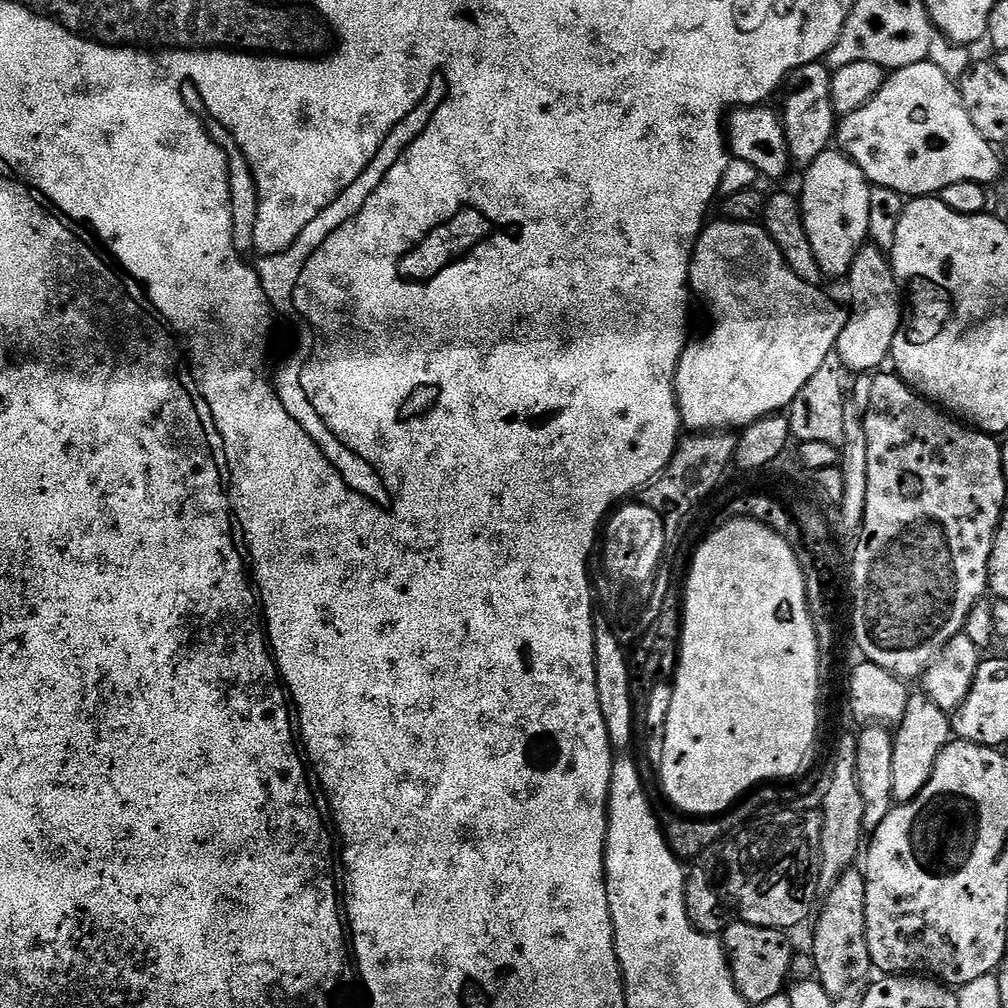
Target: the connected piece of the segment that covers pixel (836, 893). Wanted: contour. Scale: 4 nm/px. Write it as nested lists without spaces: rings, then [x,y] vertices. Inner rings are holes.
[[[856,866],[849,868],[842,874],[842,878],[838,878],[836,885],[826,893],[823,899],[824,905],[821,908],[819,905],[814,916],[816,929],[812,932],[812,948],[810,948],[811,958],[816,964],[814,976],[833,998],[847,997],[852,992],[851,988],[855,984],[863,985],[869,979],[868,972],[873,971],[870,950],[866,944],[866,882],[863,871]]]

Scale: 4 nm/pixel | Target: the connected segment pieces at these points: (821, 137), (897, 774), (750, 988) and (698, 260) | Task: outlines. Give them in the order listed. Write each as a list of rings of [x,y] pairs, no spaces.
[[[824,62],[802,66],[796,72],[793,72],[786,81],[787,88],[789,88],[788,97],[784,100],[784,112],[782,108],[782,119],[784,121],[786,142],[788,143],[788,154],[791,163],[795,165],[795,167],[797,164],[797,169],[803,170],[809,168],[814,162],[814,158],[818,158],[818,154],[829,151],[829,149],[833,147],[838,117],[832,105],[832,99],[830,98],[831,81],[832,72],[827,63]]]
[[[909,695],[906,714],[902,714],[900,723],[895,725],[892,738],[892,798],[896,804],[905,804],[922,794],[922,786],[926,786],[926,782],[930,782],[930,774],[934,774],[934,762],[938,762],[938,754],[942,754],[942,750],[952,739],[952,721],[949,713],[934,706],[934,702],[930,702],[928,696]]]
[[[743,922],[729,923],[724,929],[722,943],[724,952],[728,955],[728,966],[736,989],[740,991],[742,998],[748,1000],[749,1005],[757,1006],[785,991],[792,971],[794,948],[788,945],[784,936],[787,935],[779,928],[763,928]]]
[[[720,218],[717,224],[709,223],[696,239],[696,248],[692,251],[692,265],[688,267],[688,282],[691,291],[693,293],[696,291],[704,299],[704,304],[708,307],[708,316],[712,319],[712,325],[709,326],[705,336],[687,341],[684,353],[680,356],[676,367],[676,405],[680,411],[681,425],[689,433],[743,430],[753,424],[755,420],[761,420],[763,416],[783,413],[798,394],[798,390],[802,390],[802,386],[806,386],[806,382],[810,382],[810,377],[817,372],[818,366],[829,363],[836,344],[838,320],[836,322],[836,316],[828,309],[827,302],[816,293],[817,289],[811,284],[802,282],[802,278],[798,278],[798,274],[794,274],[794,270],[790,270],[790,266],[782,258],[778,246],[759,223],[736,224],[727,218]]]

